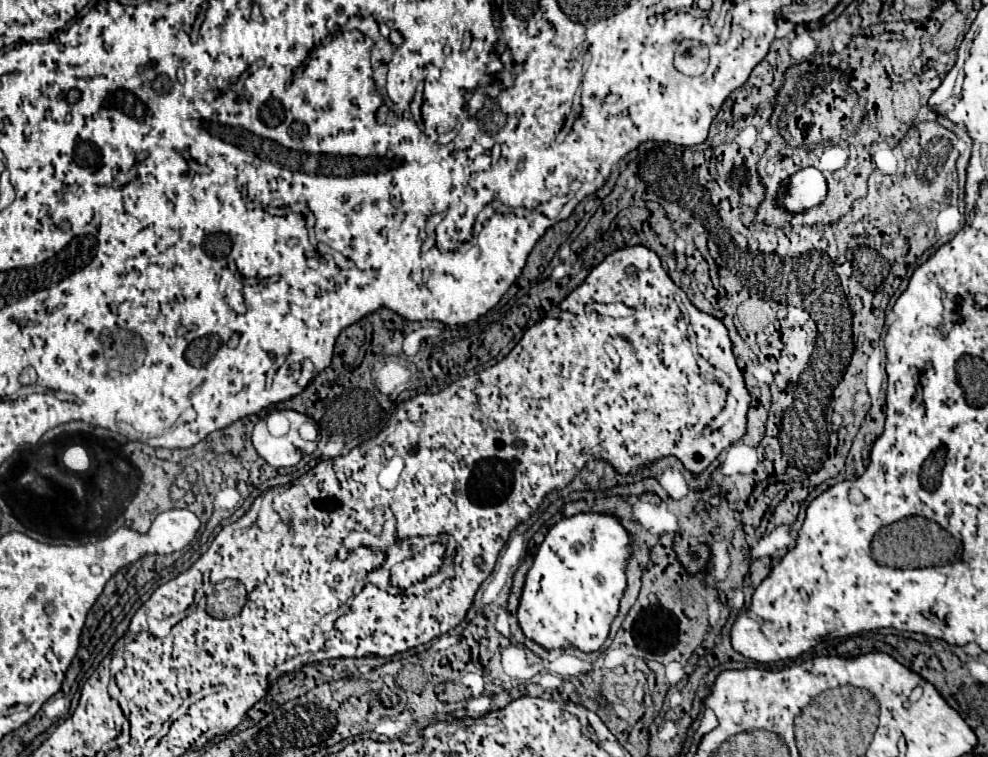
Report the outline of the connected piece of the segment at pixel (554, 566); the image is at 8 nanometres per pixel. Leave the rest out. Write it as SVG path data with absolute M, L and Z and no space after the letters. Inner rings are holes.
M577 514L557 522L545 536L535 562L525 578L521 604L517 610L519 626L525 636L539 642L545 648L577 646L583 652L599 650L609 636L609 626L619 610L619 600L627 586L625 566L631 554L631 536L611 514Z

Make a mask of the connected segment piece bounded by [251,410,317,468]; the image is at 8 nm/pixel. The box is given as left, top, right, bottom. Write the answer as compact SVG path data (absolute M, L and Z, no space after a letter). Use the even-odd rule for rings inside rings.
M285 410L285 414L291 424L291 428L285 436L271 436L267 430L265 418L261 418L255 424L255 430L251 436L251 442L257 450L257 454L273 468L297 466L299 460L303 458L303 454L311 454L317 448L317 442L307 442L299 436L299 426L309 422L309 418L295 410Z

